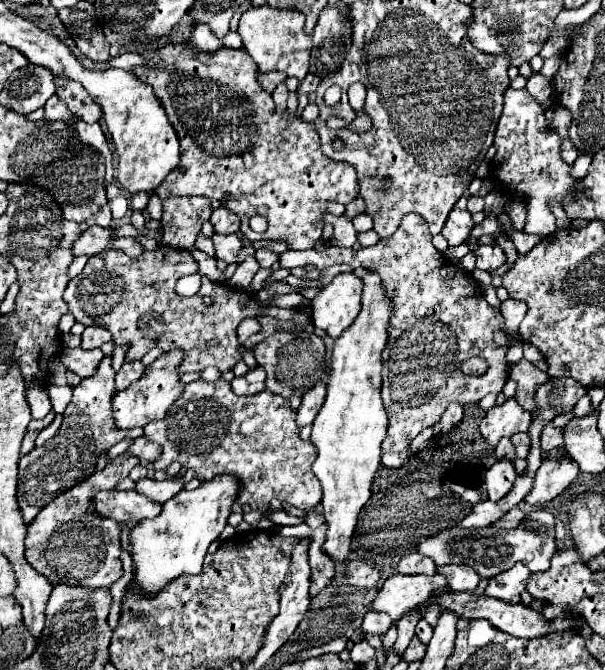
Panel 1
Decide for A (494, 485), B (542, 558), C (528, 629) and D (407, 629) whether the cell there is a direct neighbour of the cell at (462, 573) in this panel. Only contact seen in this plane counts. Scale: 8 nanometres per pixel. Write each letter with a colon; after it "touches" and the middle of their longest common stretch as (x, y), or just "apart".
A: apart
B: touches (463, 565)
C: touches (461, 591)
D: apart

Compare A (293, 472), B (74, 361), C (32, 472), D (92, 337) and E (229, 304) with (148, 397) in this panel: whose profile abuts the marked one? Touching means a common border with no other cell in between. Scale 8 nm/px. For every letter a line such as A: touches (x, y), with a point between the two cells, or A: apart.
A: touches (168, 409)
B: apart
C: touches (114, 421)
D: apart
E: touches (181, 358)

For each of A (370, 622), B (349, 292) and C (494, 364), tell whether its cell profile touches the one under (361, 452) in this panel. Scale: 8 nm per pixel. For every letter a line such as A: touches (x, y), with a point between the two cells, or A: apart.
A: apart
B: touches (359, 310)
C: touches (381, 358)

